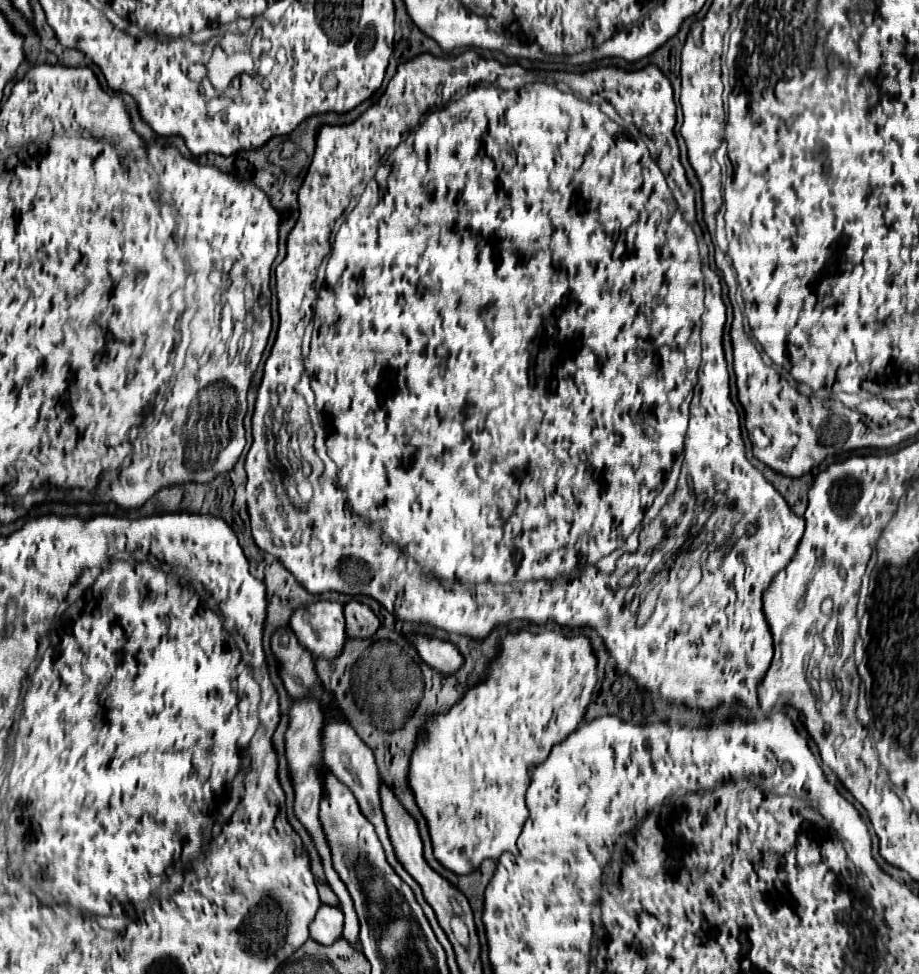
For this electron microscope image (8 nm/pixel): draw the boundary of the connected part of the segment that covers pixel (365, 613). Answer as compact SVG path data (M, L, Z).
M350 601L344 607L344 617L346 617L346 633L350 639L372 637L380 627L380 621L374 615L374 611L360 601Z

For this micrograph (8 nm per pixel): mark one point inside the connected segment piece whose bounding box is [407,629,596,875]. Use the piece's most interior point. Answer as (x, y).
(469, 774)

